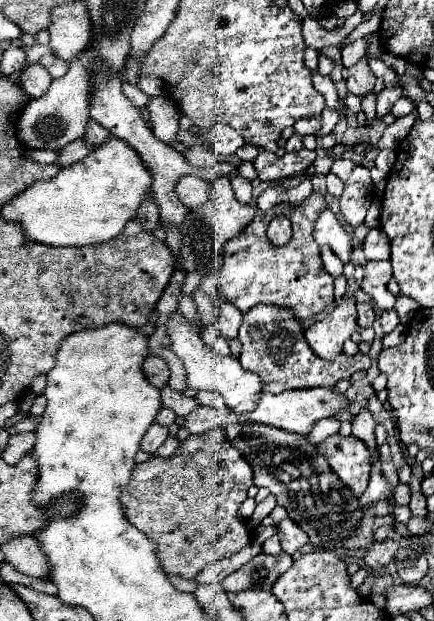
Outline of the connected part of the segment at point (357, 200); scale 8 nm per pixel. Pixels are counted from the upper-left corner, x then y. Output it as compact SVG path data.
M358 165L352 175L346 181L344 193L340 195L340 211L344 219L356 227L364 223L366 211L374 199L374 185L370 179L370 171L362 165Z

